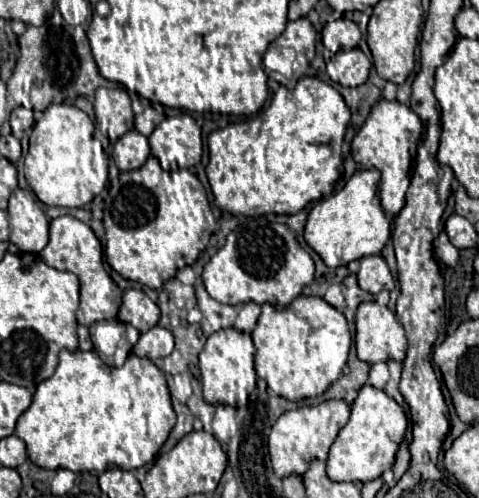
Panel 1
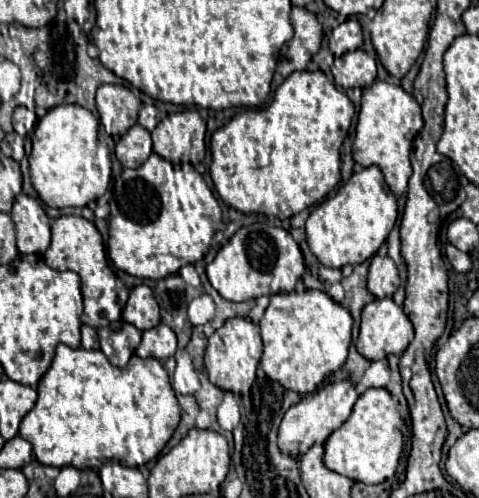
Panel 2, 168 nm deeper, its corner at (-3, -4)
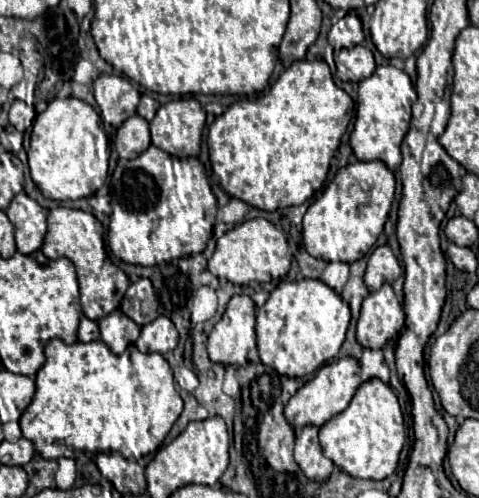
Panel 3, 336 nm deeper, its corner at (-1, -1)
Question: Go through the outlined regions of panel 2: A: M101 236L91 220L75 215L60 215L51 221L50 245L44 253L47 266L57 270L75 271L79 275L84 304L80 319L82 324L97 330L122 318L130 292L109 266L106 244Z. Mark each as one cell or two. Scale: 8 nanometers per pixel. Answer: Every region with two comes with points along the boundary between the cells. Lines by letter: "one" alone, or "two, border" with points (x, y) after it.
A: one

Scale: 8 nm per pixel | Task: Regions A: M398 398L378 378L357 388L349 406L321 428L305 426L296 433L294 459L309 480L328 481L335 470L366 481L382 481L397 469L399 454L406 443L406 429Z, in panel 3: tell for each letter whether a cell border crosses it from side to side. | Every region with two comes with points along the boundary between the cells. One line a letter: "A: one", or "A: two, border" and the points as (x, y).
A: two, border (320, 428), (317, 432), (320, 448), (335, 469)

